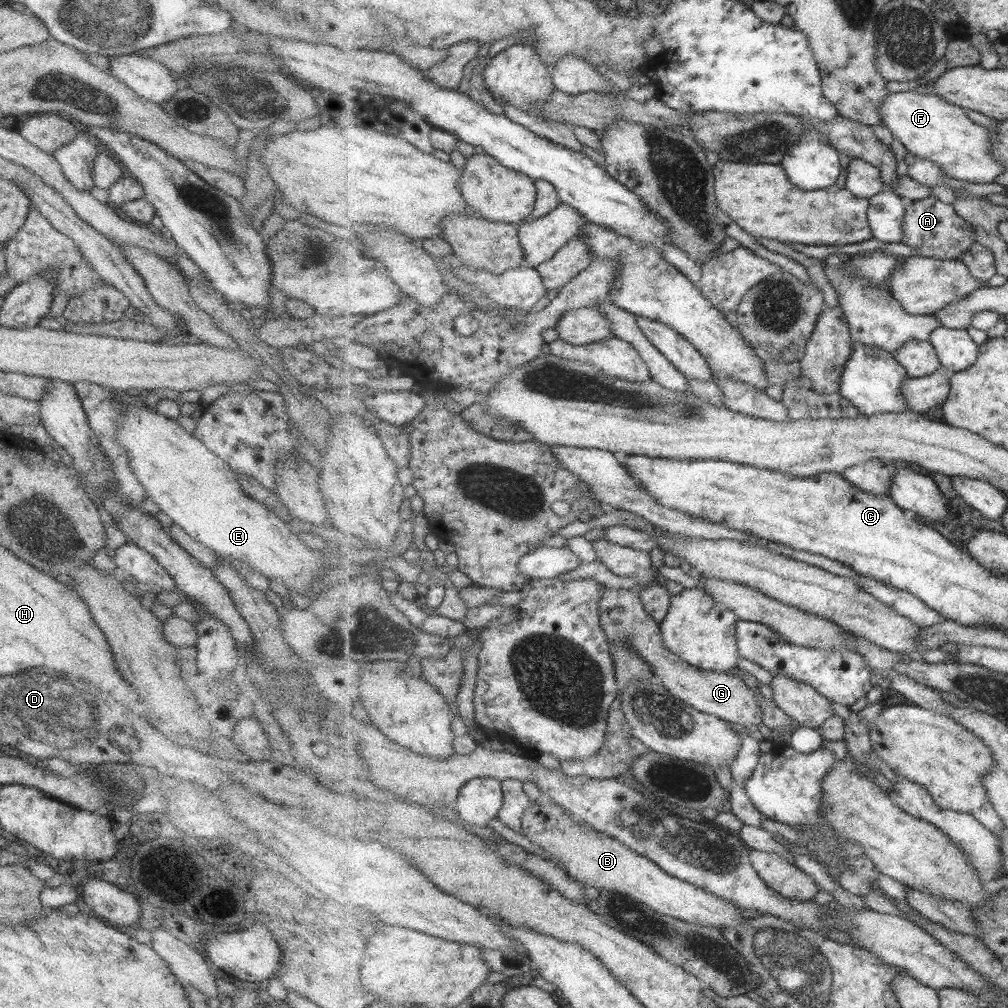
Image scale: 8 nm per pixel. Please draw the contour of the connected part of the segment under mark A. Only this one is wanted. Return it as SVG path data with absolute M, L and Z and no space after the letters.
M932 195L923 200L907 202L904 218L903 244L912 246L916 256L935 257L941 260L962 260L964 254L976 243L974 228L956 214L954 207Z

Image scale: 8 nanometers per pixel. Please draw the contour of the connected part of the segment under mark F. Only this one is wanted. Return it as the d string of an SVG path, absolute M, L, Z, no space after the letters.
M901 91L891 93L882 100L882 120L892 136L902 143L906 150L914 155L915 160L932 160L938 164L946 176L957 180L966 180L967 182L983 183L995 182L999 174L1003 174L1006 169L994 157L994 148L992 148L993 136L989 129L976 124L967 116L965 109L957 104L951 104L942 96L937 96L934 92L918 94L914 91Z

